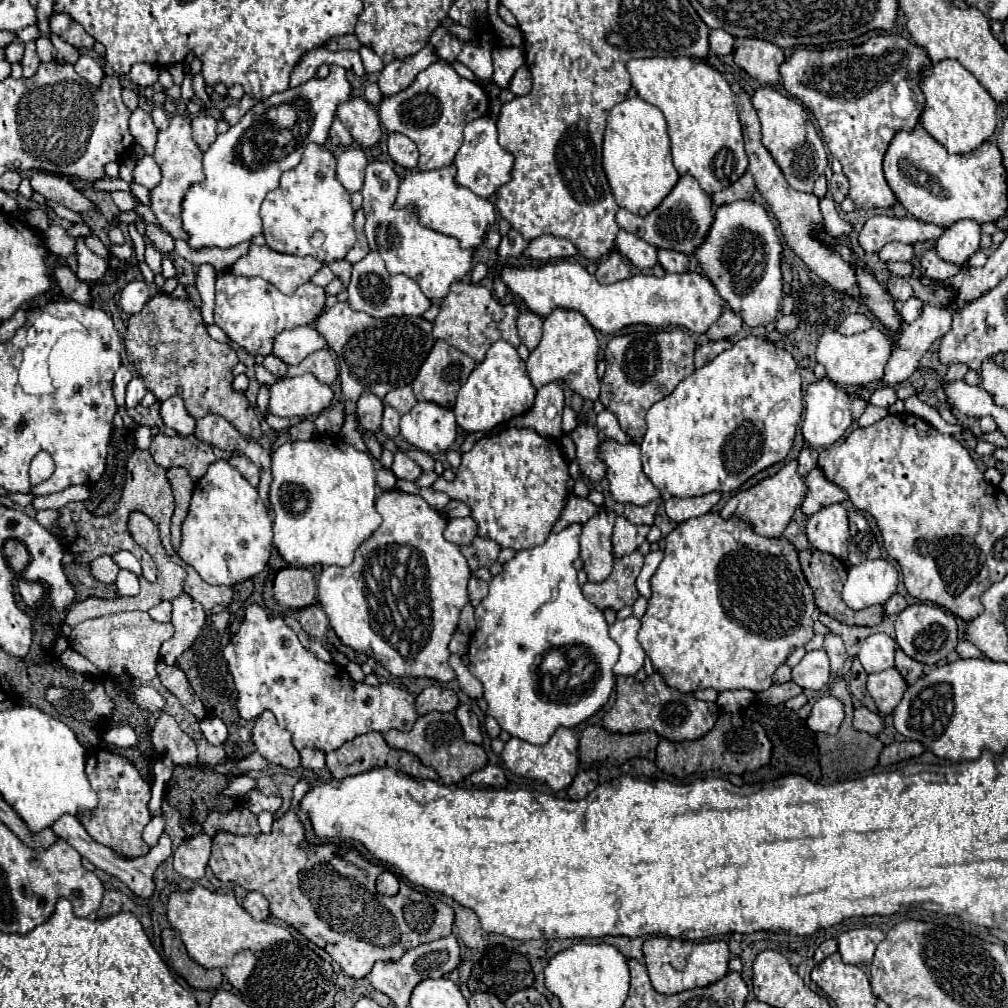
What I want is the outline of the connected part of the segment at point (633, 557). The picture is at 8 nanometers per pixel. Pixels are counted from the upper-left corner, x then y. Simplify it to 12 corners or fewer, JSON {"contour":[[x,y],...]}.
{"contour":[[615,558],[607,580],[583,584],[599,610],[621,610],[639,598],[635,580],[645,558]]}

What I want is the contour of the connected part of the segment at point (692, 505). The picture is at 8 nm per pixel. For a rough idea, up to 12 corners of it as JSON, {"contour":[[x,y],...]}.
{"contour":[[719,492],[695,498],[671,498],[665,512],[673,522],[707,514]]}

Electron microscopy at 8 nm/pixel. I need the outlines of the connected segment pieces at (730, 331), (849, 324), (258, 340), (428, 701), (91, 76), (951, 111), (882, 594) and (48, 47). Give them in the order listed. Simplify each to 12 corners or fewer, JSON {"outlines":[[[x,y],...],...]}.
{"outlines":[[[725,310],[707,330],[711,340],[735,336],[743,320],[735,312]],[[863,312],[847,316],[837,328],[851,336],[865,332],[873,326],[869,314]],[[231,272],[215,283],[215,324],[269,356],[275,336],[311,326],[325,288],[287,296]],[[427,686],[415,702],[419,714],[453,712],[459,700],[449,688]],[[81,54],[75,62],[75,72],[93,86],[103,78],[101,66]],[[947,58],[923,68],[919,122],[951,154],[995,132],[995,100]],[[889,560],[849,568],[843,600],[853,610],[885,604],[899,572]],[[47,36],[37,40],[37,56],[43,62],[55,58],[55,48]]]}

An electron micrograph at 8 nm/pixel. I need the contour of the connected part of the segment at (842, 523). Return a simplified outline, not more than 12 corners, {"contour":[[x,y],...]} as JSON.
{"contour":[[831,504],[809,516],[813,548],[847,560],[847,510]]}

